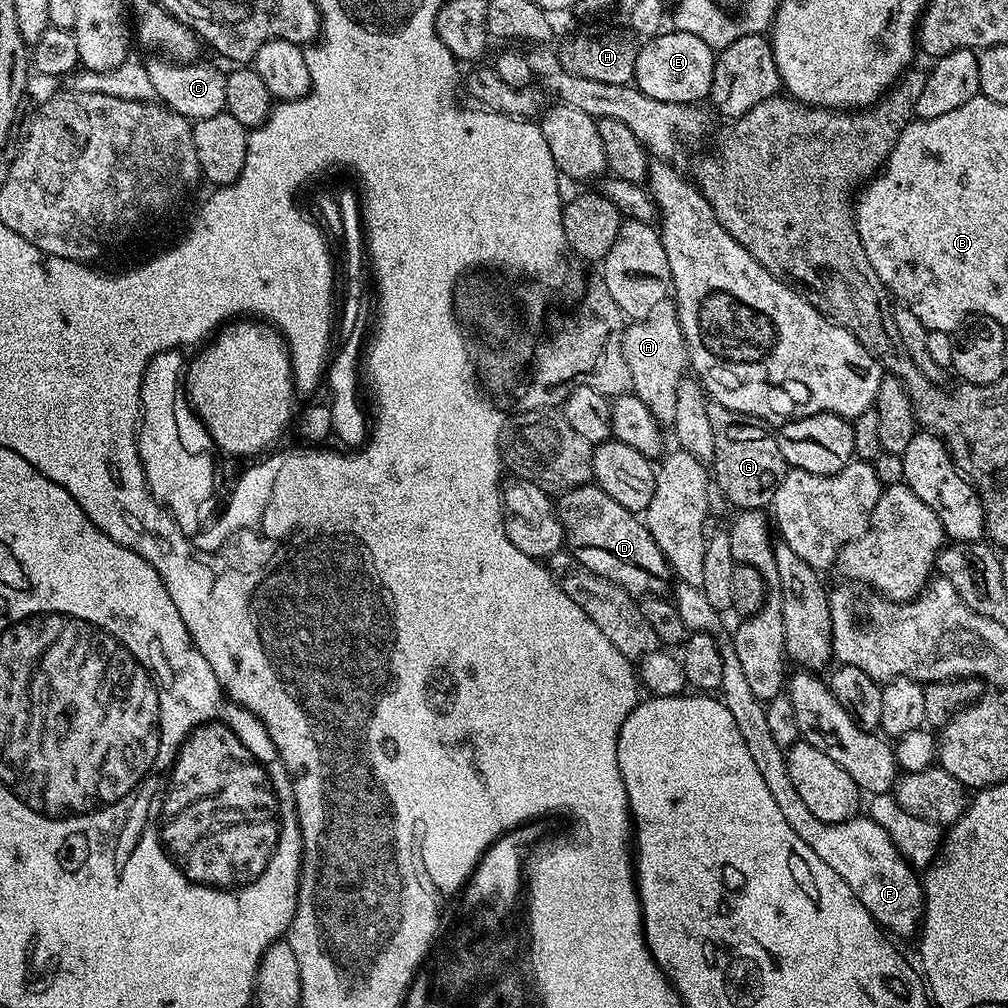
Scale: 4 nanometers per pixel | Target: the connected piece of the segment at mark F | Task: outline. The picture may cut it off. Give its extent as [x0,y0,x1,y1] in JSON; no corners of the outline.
[674,583,924,937]

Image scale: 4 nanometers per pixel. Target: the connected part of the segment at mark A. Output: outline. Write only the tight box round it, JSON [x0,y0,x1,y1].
[622,298,689,426]

